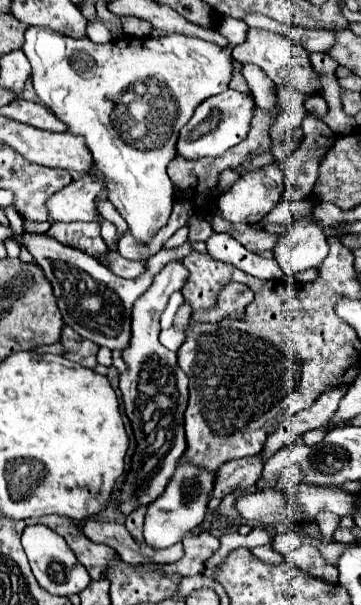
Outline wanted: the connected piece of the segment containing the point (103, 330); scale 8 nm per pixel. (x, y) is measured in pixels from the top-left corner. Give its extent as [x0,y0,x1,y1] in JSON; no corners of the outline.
[16,216,212,351]

